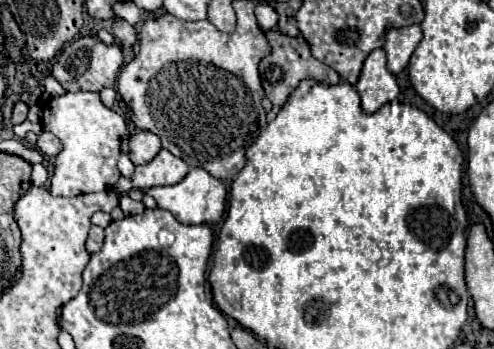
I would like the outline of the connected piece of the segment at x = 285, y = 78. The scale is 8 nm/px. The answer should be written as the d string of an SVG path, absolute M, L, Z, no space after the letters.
M270 29L270 31L266 31L266 39L268 39L268 45L270 45L270 53L260 61L258 69L260 69L260 79L262 79L262 85L264 85L266 97L274 103L276 109L280 109L286 103L288 95L298 87L298 83L302 79L316 79L316 81L324 81L324 83L330 83L330 85L340 83L340 75L332 67L320 63L310 53L310 47L308 47L308 43L302 35L292 39L292 37L284 35L276 29Z

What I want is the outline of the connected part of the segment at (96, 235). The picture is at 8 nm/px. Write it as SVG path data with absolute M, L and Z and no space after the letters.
M92 225L92 227L90 227L90 233L88 233L88 241L86 241L88 253L100 251L102 245L104 245L104 229L98 227L98 225Z

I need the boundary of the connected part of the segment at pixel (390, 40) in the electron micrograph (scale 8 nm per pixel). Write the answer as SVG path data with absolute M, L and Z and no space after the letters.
M408 25L386 33L384 51L388 55L388 69L394 75L398 75L408 65L408 59L418 47L420 39L422 39L422 31L418 25Z

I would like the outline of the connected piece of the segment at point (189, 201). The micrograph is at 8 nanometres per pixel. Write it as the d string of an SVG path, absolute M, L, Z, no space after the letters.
M192 167L180 183L166 187L152 187L148 189L148 193L156 199L160 209L170 211L180 223L200 225L200 223L218 223L222 219L228 191L220 179L208 175L208 171L204 171L202 167Z

